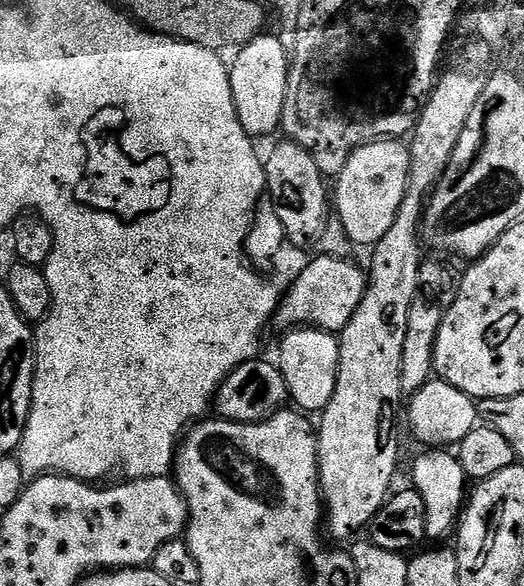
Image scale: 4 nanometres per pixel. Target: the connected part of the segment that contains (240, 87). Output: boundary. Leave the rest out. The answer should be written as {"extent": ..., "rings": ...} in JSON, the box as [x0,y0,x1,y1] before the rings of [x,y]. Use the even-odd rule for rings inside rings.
{"extent":[231,33,291,139],"rings":[[[261,33],[242,47],[231,62],[231,96],[234,97],[235,113],[248,136],[253,139],[266,137],[281,126],[282,109],[288,92],[291,60],[286,55],[279,36]]]}

